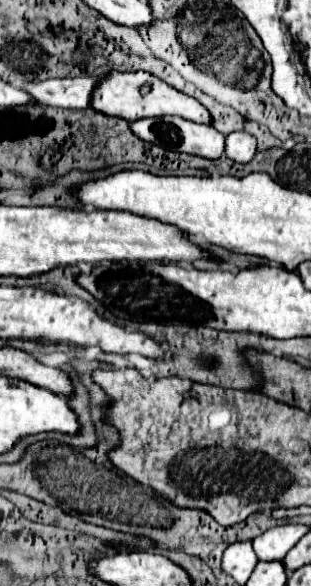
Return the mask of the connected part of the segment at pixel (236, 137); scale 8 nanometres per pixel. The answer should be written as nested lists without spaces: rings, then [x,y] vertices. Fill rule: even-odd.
[[[230,132],[226,136],[226,156],[234,162],[246,164],[256,154],[256,138],[248,132]]]

